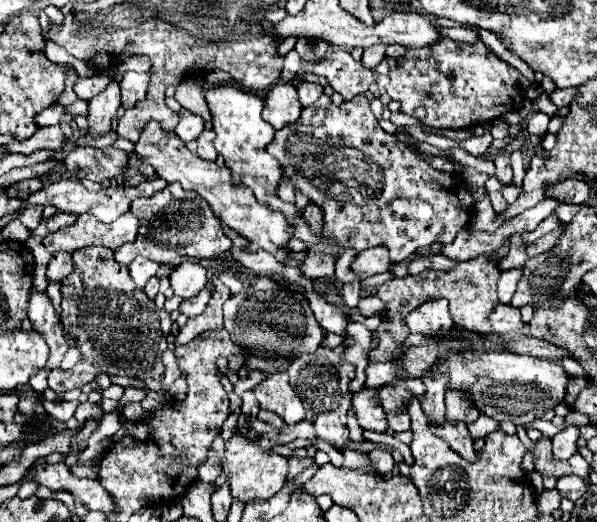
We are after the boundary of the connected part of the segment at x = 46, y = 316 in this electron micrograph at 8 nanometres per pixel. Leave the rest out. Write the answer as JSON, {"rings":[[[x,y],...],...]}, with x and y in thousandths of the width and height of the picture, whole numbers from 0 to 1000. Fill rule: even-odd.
{"rings":[[[54,556],[54,563],[50,563],[47,609],[54,613],[57,632],[60,632],[64,640],[70,640],[74,651],[80,655],[84,676],[74,709],[80,713],[87,707],[101,705],[102,692],[116,661],[114,655],[111,655],[111,648],[107,648],[97,598],[94,598],[94,590],[90,590],[90,582],[87,582],[87,575],[80,571],[77,559]]]}

